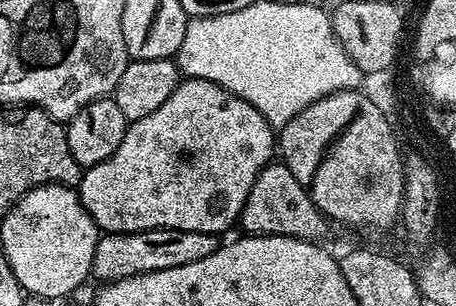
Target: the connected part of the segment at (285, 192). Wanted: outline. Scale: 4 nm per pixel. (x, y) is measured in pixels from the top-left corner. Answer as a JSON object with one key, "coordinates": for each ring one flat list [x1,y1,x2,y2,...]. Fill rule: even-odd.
{"coordinates":[[272,160,257,176,243,213,239,215,238,225,243,226,244,235,280,234,300,238,306,242,319,242,326,236,329,222,320,213,307,194,306,188,298,182,293,172,282,161]]}

